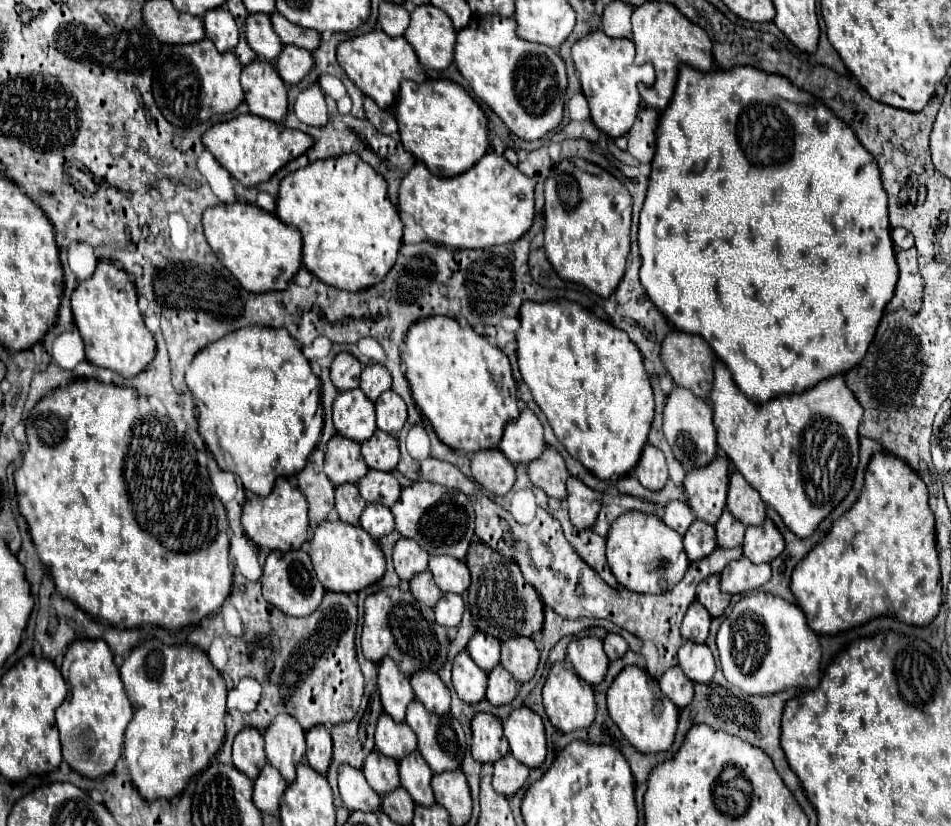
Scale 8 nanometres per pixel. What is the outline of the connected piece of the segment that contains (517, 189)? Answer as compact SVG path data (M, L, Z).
M487 152L471 170L453 176L433 176L423 162L417 162L413 170L403 178L399 190L399 210L413 216L413 220L425 230L427 240L449 248L489 248L495 244L511 244L527 234L535 218L535 180L511 166L503 156Z

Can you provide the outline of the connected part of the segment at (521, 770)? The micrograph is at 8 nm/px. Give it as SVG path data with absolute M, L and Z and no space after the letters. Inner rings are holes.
M507 754L501 758L501 762L495 762L493 772L493 788L495 792L503 796L513 796L527 780L529 768L513 758L513 754Z

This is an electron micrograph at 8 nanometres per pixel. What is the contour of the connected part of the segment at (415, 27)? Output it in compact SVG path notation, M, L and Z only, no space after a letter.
M431 4L415 6L405 38L415 48L425 70L441 72L453 62L457 30L453 30L453 24L443 10L437 10Z

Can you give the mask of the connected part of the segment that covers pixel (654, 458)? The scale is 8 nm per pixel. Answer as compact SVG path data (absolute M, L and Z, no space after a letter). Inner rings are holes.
M647 444L645 450L643 450L643 456L635 468L635 474L639 478L639 482L651 490L651 492L659 492L663 490L665 482L669 480L669 474L667 474L667 462L665 462L665 456L659 448Z

